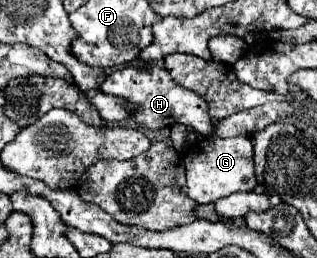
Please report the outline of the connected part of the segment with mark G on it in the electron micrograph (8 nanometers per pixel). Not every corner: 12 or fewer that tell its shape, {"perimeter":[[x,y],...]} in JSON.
{"perimeter":[[244,135],[198,141],[182,191],[214,203],[258,185]]}

